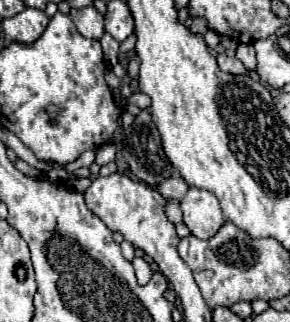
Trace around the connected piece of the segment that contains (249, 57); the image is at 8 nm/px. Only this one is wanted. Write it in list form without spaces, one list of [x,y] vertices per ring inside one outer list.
[[[240,43],[236,55],[238,55],[238,59],[240,59],[250,71],[256,67],[256,63],[254,63],[256,57],[254,57],[254,47],[252,47],[252,45],[244,45],[244,43]]]

